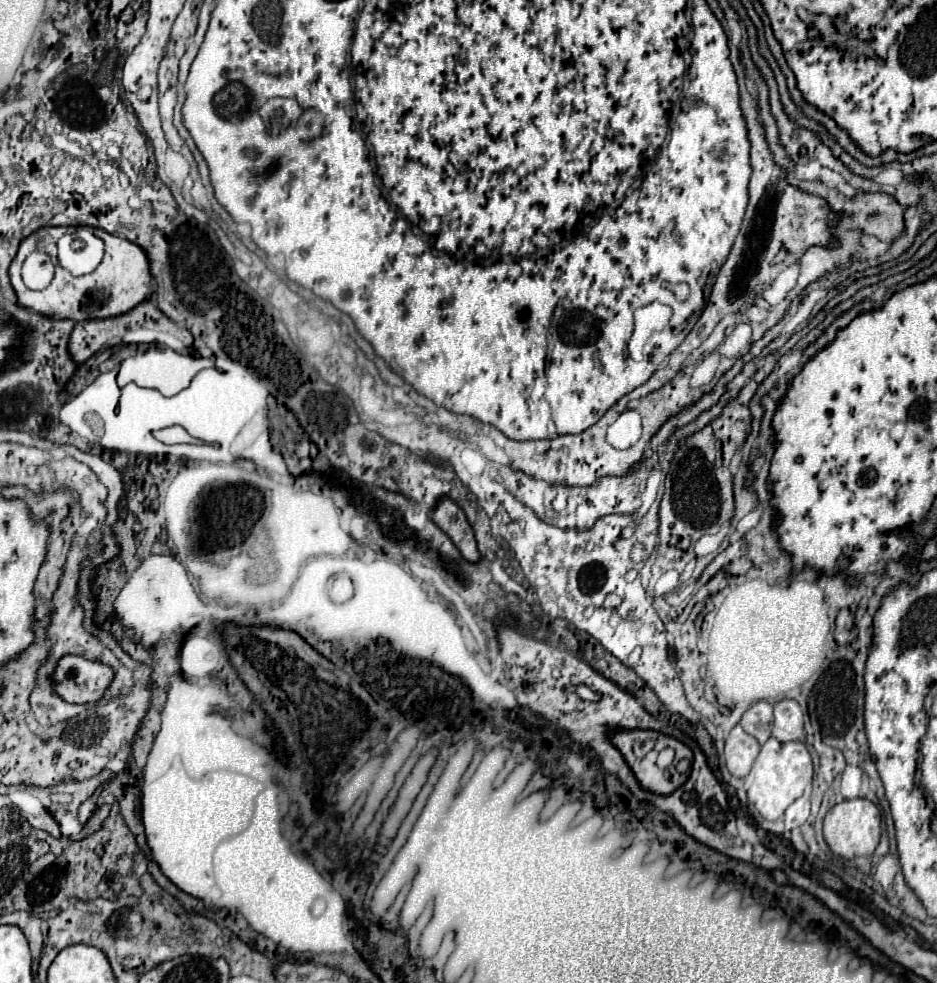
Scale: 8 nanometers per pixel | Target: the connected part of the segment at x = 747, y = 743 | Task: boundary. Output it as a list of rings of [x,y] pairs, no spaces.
[[[735,725],[725,741],[725,761],[733,777],[745,777],[759,755],[759,741],[745,733],[741,725]]]

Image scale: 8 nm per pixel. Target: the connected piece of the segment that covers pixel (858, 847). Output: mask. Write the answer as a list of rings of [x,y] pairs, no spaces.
[[[863,797],[841,801],[827,813],[823,833],[825,833],[827,845],[833,853],[847,857],[847,859],[853,859],[853,857],[859,857],[859,855],[869,857],[869,855],[873,855],[873,851],[879,845],[881,813],[875,807],[875,803],[871,803],[869,799],[863,799]]]

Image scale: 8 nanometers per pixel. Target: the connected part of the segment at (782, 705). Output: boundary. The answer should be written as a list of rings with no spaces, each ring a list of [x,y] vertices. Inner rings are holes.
[[[783,699],[775,705],[773,735],[781,741],[801,741],[805,737],[803,711],[797,701]]]

